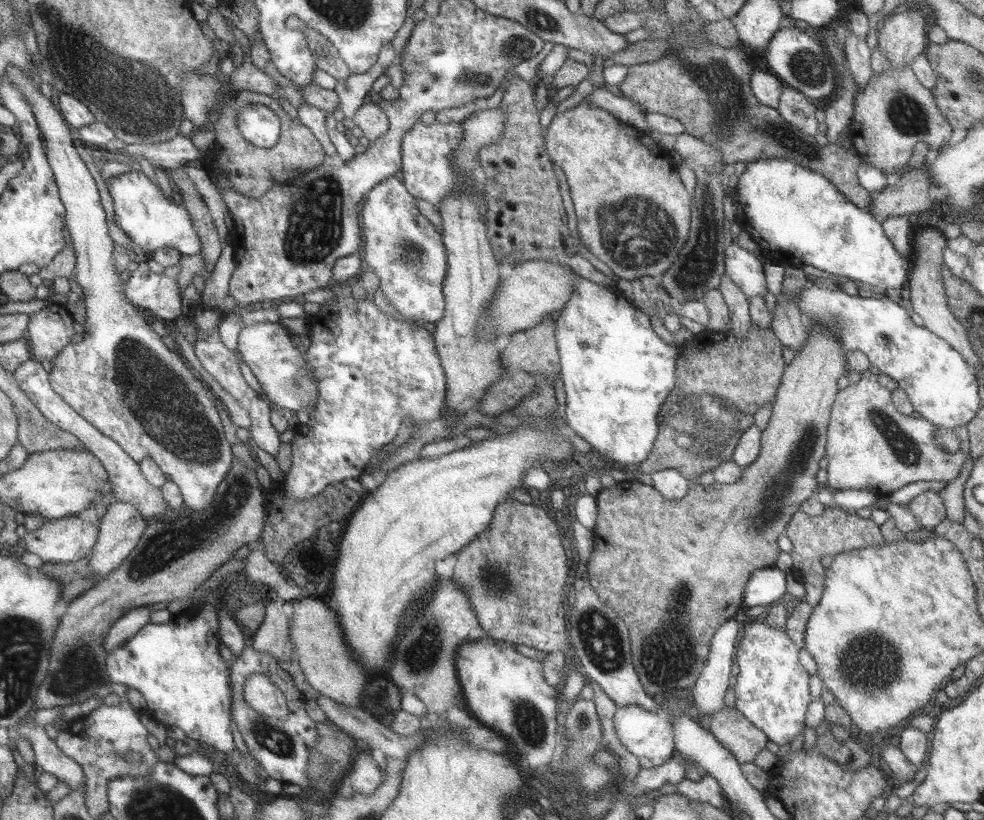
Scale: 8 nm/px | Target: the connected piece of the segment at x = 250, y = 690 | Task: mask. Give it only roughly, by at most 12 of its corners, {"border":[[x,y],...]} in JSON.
{"border":[[266,673],[243,684],[245,701],[270,718],[287,718],[285,693]]}

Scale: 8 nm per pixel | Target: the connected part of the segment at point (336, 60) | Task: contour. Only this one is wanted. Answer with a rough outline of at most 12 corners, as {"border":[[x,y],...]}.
{"border":[[297,16],[286,26],[306,35],[318,69],[336,80],[351,73],[337,48]]}

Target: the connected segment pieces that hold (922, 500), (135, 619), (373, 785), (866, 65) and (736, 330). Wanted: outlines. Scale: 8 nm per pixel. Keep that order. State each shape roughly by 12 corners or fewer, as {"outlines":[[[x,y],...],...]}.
{"outlines":[[[931,489],[913,498],[910,508],[922,529],[947,518],[942,497]],[[148,605],[114,621],[103,642],[106,654],[150,623]],[[368,749],[357,754],[349,772],[352,789],[368,797],[383,773]],[[845,38],[848,68],[860,88],[874,76],[866,40]],[[726,274],[718,290],[730,330],[746,337],[752,324],[748,296]]]}

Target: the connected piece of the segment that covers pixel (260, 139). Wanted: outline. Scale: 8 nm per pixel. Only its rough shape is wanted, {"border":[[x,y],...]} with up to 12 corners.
{"border":[[264,105],[237,112],[241,133],[254,146],[272,148],[281,118]]}

